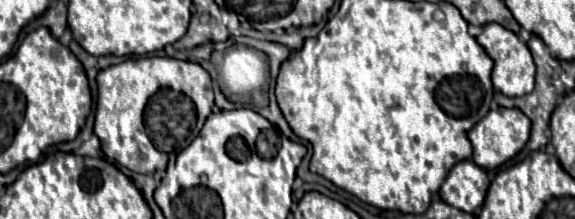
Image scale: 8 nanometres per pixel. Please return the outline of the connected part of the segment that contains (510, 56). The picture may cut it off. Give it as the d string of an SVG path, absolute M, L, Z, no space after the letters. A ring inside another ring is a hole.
M486 23L482 33L476 37L478 43L486 49L486 53L492 57L494 61L494 69L492 69L492 83L498 91L502 91L506 97L520 97L530 93L530 89L534 89L534 73L536 73L536 65L532 61L532 53L528 49L526 43L522 43L512 31L504 29L498 23Z

